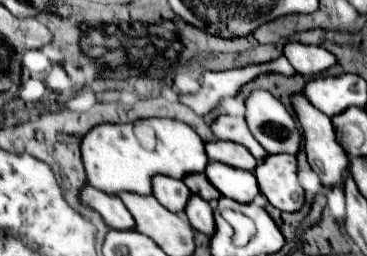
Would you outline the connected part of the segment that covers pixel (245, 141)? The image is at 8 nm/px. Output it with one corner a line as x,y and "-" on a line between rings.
222,115
212,123
212,131
222,141
232,141
232,143
244,145
256,157
258,163
262,163
268,157
268,153
262,149
262,145
258,145
254,135
250,133
250,129
246,125
246,119
242,119
242,117

